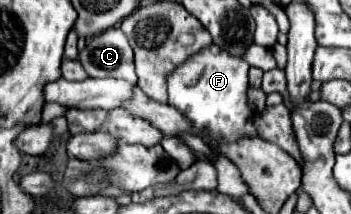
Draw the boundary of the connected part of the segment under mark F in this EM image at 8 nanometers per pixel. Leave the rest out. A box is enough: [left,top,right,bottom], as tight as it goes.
[168,45,258,143]

